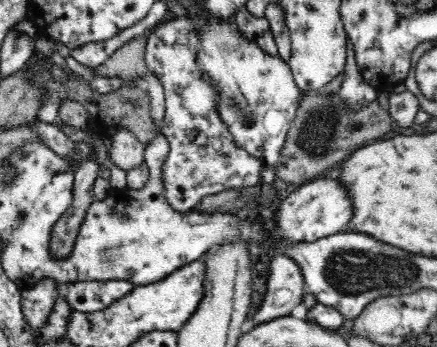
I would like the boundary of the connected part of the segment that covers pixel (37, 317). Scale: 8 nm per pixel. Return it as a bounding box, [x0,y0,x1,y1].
[21,277,59,331]

